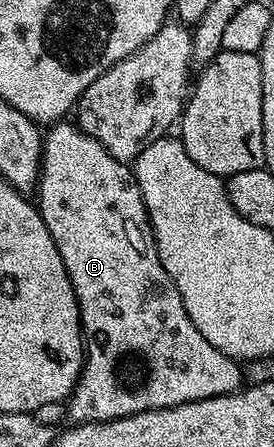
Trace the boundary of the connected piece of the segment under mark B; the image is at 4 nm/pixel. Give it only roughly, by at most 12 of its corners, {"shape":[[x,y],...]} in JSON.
{"shape":[[74,122],[37,206],[79,302],[70,422],[240,390],[132,168]]}

